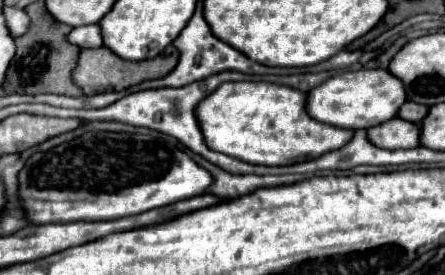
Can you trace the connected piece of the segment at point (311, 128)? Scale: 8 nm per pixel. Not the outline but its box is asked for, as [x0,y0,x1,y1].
[196,81,354,165]

